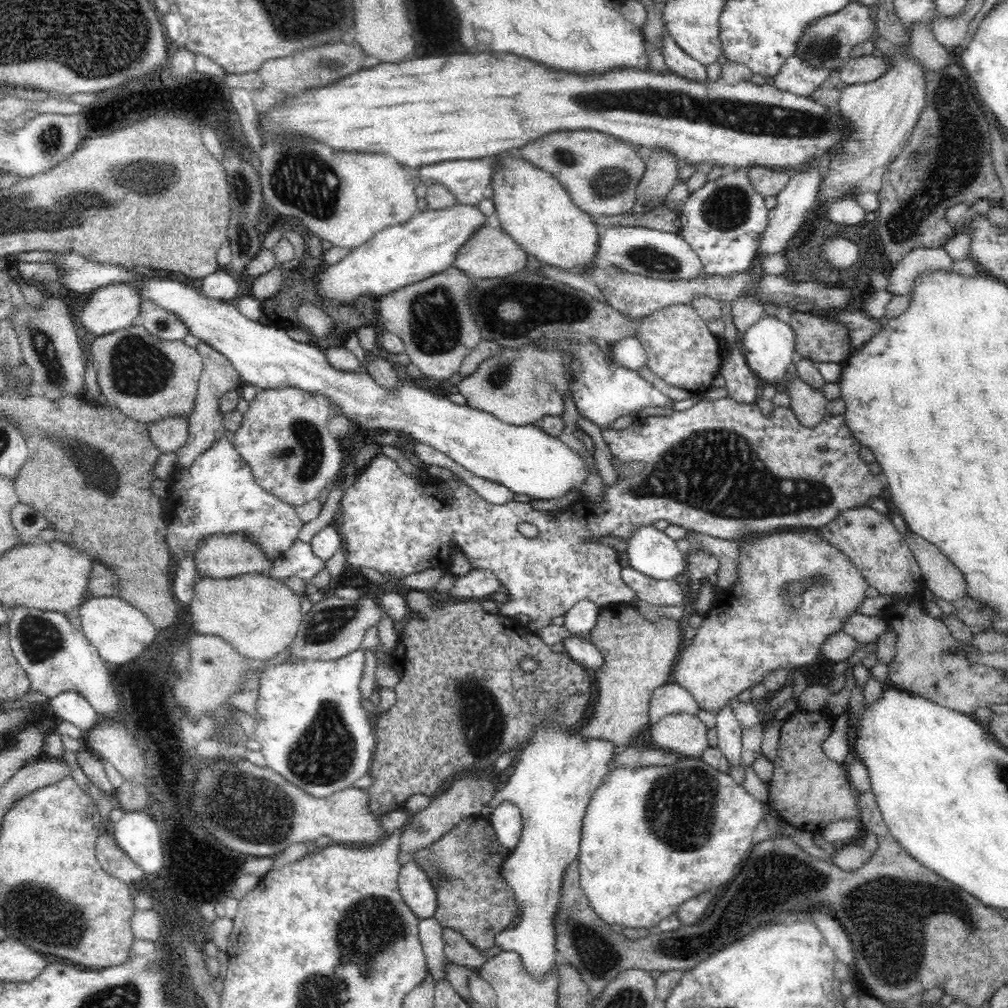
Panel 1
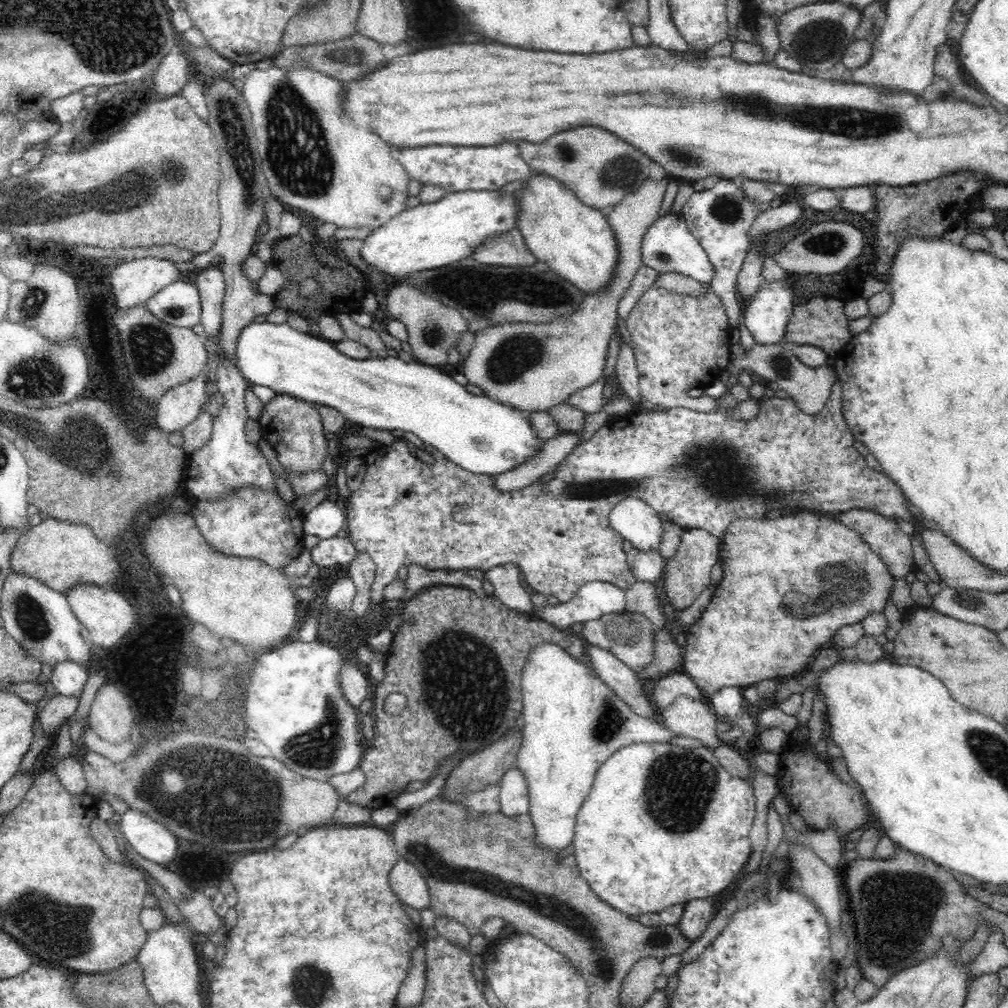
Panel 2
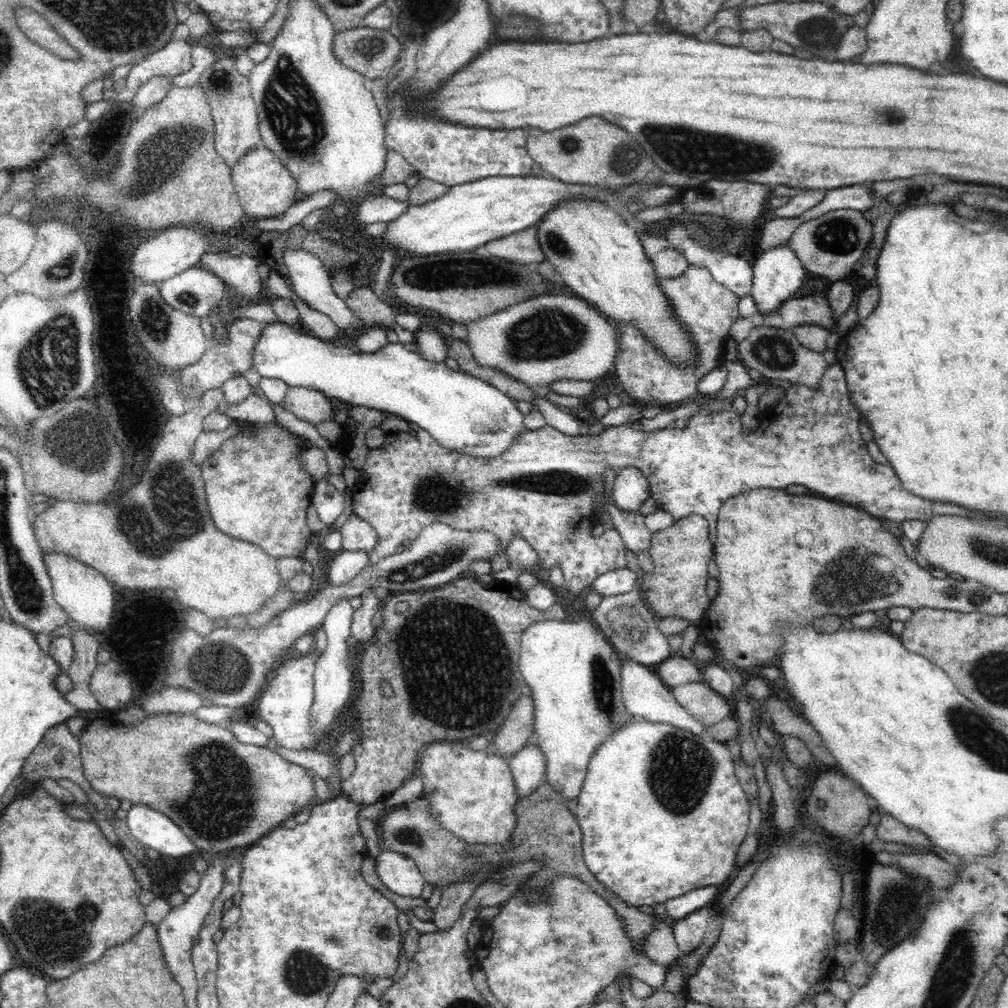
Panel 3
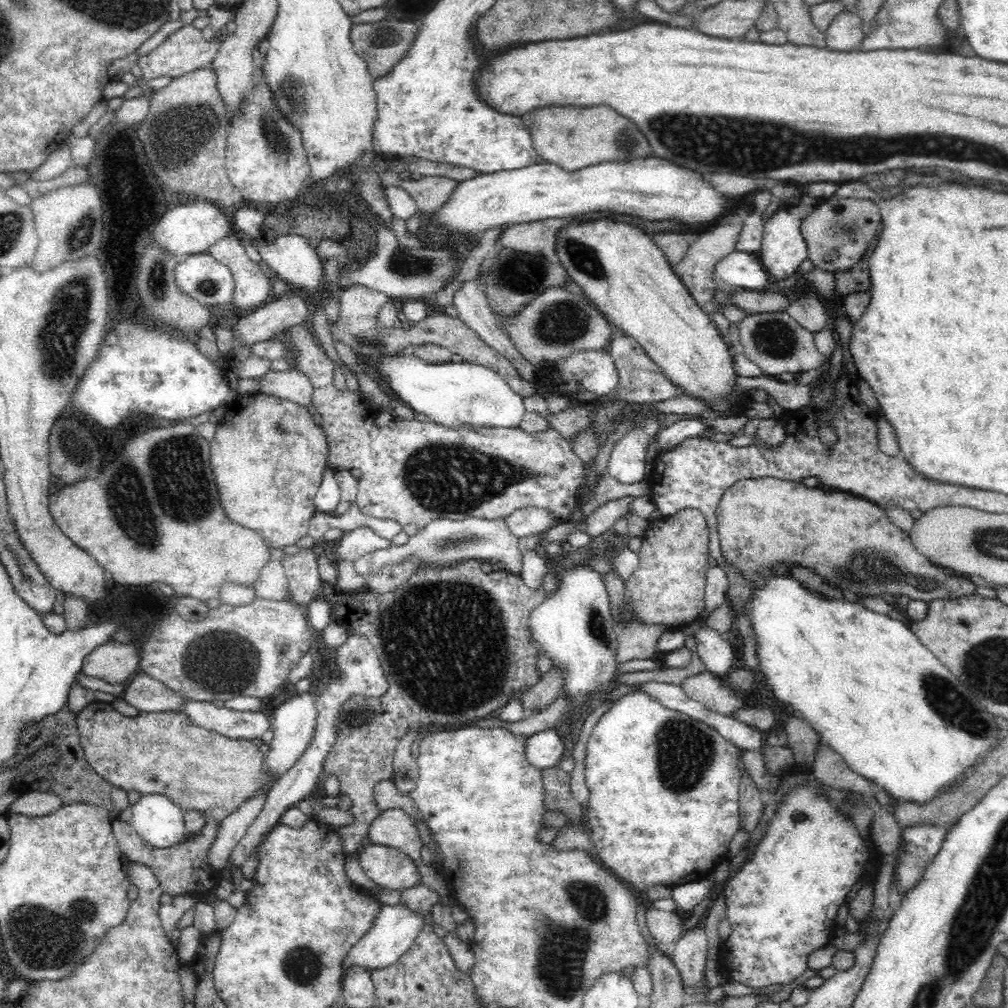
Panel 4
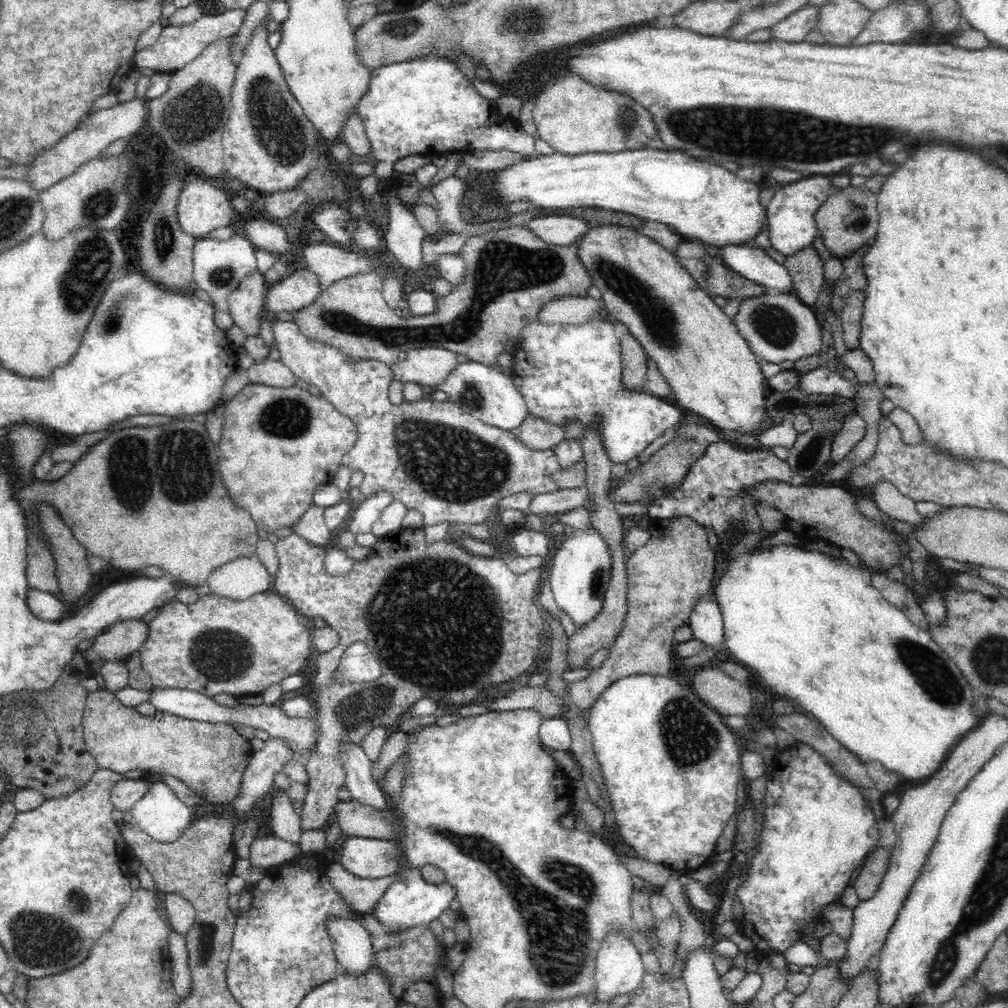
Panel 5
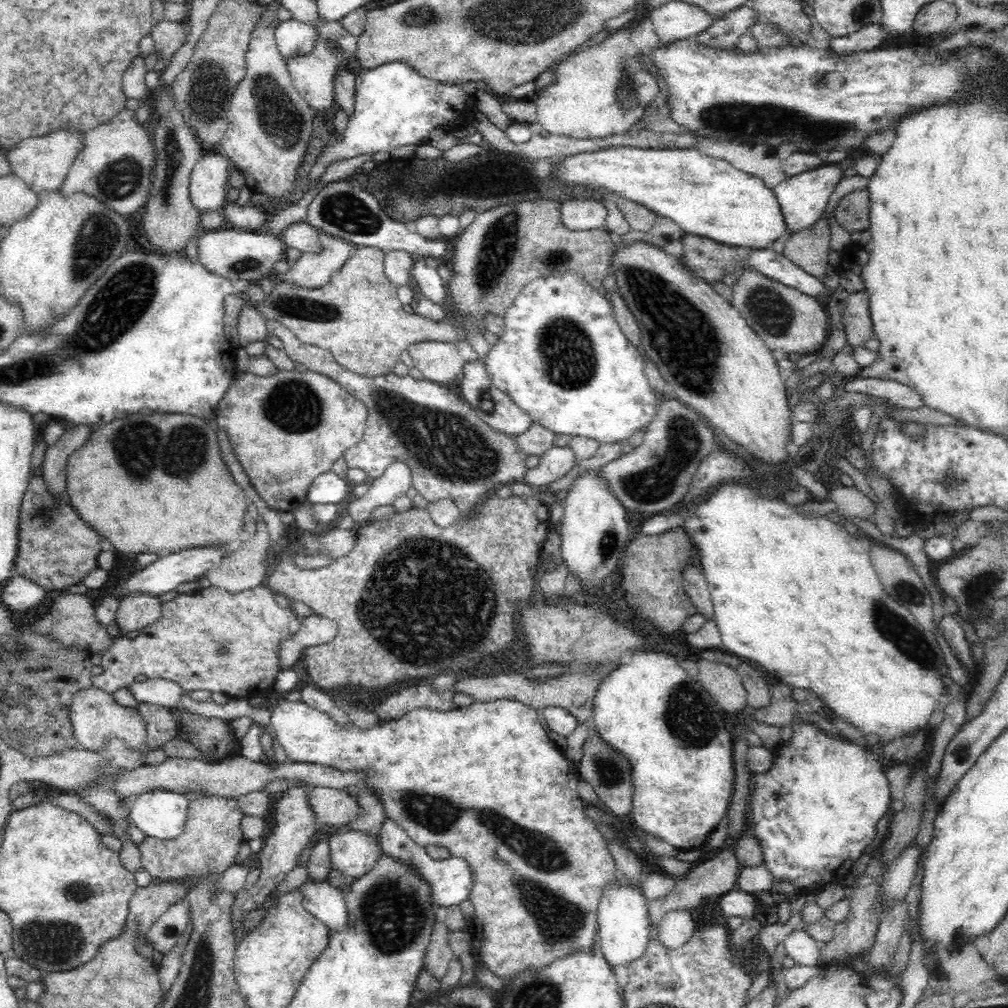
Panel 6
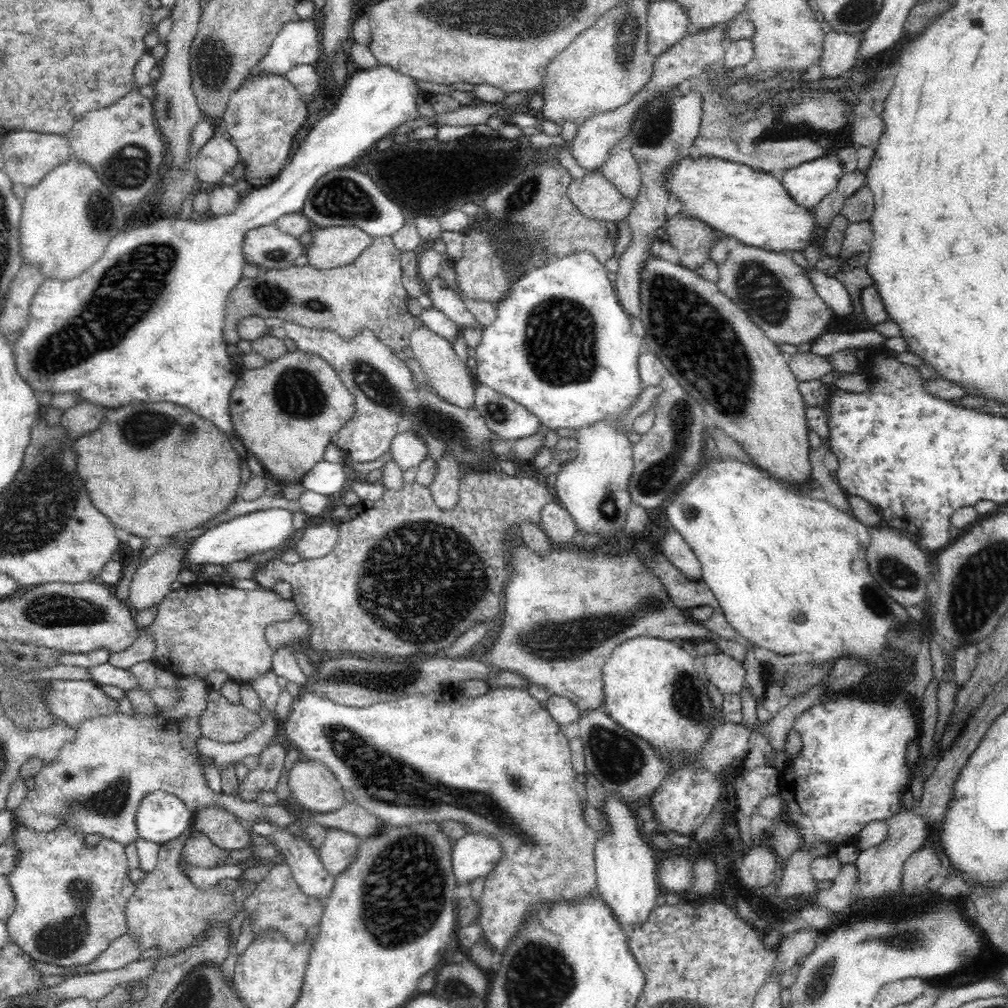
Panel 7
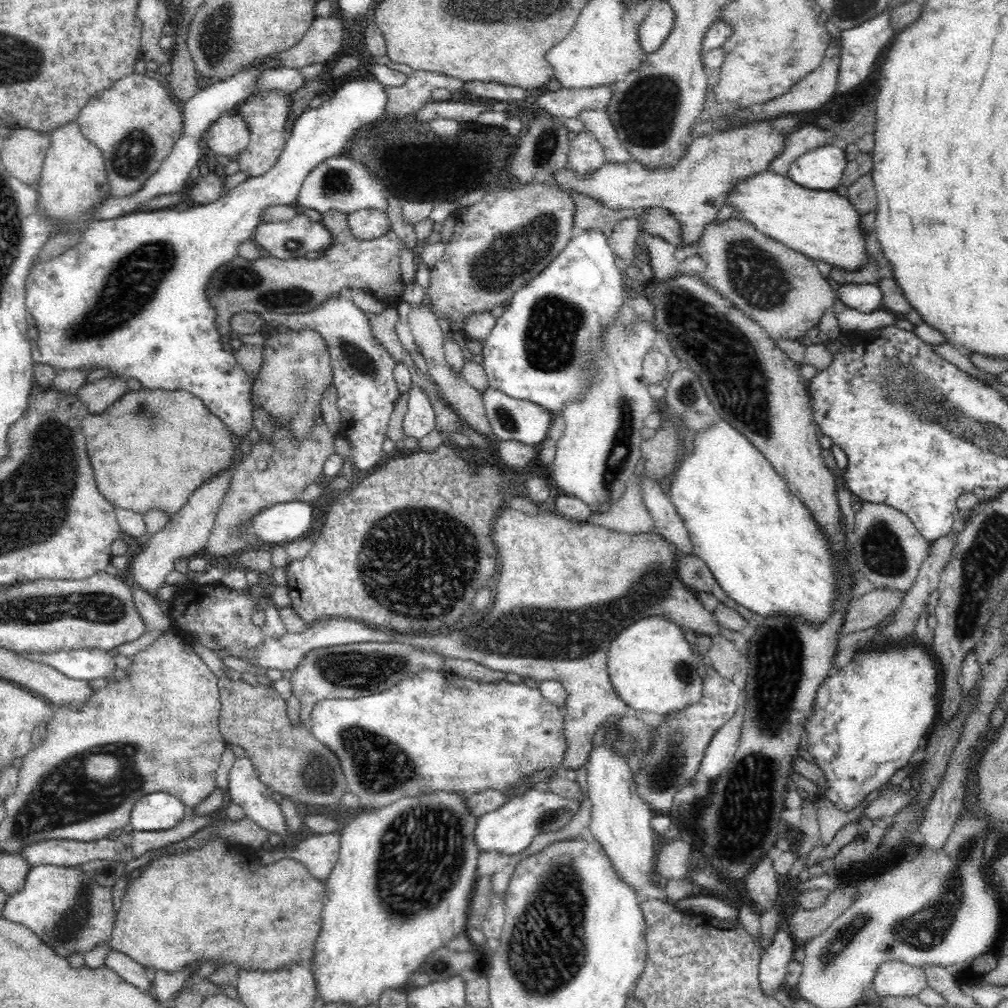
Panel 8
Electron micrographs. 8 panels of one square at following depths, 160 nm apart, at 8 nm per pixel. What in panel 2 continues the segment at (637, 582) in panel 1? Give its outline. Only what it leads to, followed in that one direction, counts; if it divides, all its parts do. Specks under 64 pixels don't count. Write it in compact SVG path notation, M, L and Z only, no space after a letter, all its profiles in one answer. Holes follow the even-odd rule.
M632 547L627 555L627 563L634 579L638 582L646 582L661 590L663 558L658 551L655 553L640 553Z

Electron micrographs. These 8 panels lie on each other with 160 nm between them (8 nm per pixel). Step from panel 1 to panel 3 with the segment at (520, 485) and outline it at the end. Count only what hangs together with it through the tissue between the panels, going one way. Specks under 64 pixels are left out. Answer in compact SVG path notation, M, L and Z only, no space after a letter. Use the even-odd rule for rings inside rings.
M280 322L267 324L253 351L254 369L261 378L278 379L288 387L302 387L318 391L336 406L347 409L365 407L377 410L388 416L396 416L407 423L414 422L421 430L428 432L441 448L457 453L470 454L472 457L498 457L508 450L525 433L522 413L513 399L491 384L477 377L466 376L464 372L450 370L445 362L426 361L419 354L404 350L403 344L387 344L376 352L366 354L336 346L330 341L322 341L314 336L300 334L294 328Z

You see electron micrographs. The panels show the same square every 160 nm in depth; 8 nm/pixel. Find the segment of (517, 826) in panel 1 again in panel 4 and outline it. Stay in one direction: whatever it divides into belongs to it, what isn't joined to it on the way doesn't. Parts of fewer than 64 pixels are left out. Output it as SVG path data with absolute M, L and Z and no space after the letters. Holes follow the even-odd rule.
M559 727L537 732L526 738L525 743L526 759L541 771L556 767L565 748Z

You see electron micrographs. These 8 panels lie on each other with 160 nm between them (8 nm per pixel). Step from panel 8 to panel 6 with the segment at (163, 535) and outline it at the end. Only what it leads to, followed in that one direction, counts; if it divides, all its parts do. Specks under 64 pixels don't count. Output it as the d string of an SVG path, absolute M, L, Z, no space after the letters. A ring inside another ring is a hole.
M132 593L119 604L114 614L114 623L125 636L128 632L140 632L147 625L158 620L160 612L161 605L158 597Z

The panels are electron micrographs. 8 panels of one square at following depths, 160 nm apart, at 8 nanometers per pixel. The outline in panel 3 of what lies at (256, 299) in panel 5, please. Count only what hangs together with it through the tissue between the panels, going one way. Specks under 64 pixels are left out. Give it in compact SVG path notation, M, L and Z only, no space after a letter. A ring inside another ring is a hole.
M227 252L206 253L198 260L198 266L213 272L226 282L242 298L256 301L262 292L259 268L261 259L242 254L232 257Z

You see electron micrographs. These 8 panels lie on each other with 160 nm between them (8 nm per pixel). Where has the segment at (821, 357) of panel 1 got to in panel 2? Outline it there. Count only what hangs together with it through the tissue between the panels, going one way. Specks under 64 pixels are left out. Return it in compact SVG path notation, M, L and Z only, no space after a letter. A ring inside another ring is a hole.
M833 297L814 298L811 301L804 304L804 306L794 308L794 314L792 314L792 318L788 322L788 328L786 328L786 345L796 344L797 346L818 347L834 360L835 356L844 347L848 346L853 337L844 304L840 300L834 300Z

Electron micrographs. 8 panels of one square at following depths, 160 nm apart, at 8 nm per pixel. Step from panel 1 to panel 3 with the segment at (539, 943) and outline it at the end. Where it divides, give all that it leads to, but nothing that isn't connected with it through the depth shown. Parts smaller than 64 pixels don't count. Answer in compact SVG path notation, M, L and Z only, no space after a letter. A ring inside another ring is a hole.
M576 610L566 622L558 622L558 618L535 621L521 634L518 670L524 684L530 688L534 703L531 741L545 756L545 780L565 798L566 804L578 800L595 749L616 729L635 718L626 710L623 701L618 655L593 620L588 620L588 616L580 610Z

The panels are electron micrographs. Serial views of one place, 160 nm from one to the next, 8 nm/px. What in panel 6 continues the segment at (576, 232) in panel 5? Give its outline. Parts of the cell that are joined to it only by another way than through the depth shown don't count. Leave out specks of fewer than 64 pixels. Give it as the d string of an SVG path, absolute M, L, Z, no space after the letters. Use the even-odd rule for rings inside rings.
M568 200L562 203L560 221L567 229L586 231L604 228L606 208L596 200Z

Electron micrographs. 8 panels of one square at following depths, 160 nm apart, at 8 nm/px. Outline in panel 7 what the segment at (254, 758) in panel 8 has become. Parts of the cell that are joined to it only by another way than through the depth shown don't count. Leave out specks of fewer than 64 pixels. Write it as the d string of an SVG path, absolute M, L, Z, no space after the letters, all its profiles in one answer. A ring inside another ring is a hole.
M206 694L206 708L201 712L201 737L222 744L240 742L247 734L262 724L260 716L252 716L244 706L230 704L222 694ZM298 762L288 774L292 798L309 813L330 814L345 806L345 790L330 769L319 762Z

